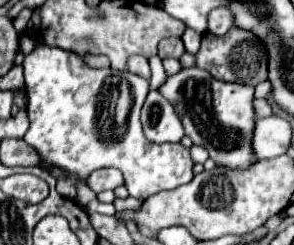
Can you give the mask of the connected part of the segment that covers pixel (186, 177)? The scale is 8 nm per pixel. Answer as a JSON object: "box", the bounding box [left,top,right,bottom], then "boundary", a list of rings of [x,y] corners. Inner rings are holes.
{"box":[23,45,195,200],"boundary":[[[41,45],[33,50],[33,54],[29,54],[23,60],[23,70],[25,70],[25,92],[27,92],[27,114],[29,114],[29,130],[25,132],[23,140],[35,148],[35,152],[41,158],[41,168],[51,172],[55,168],[65,171],[65,176],[57,178],[57,191],[63,197],[74,200],[77,194],[76,185],[79,179],[86,181],[89,174],[93,170],[105,168],[105,166],[113,166],[117,170],[123,172],[125,176],[125,186],[129,190],[129,196],[133,198],[141,198],[145,200],[147,196],[153,196],[155,192],[161,190],[173,190],[181,184],[187,184],[193,180],[193,166],[195,162],[191,160],[189,148],[185,148],[183,144],[151,144],[141,130],[139,124],[139,110],[143,106],[143,100],[149,92],[149,80],[135,76],[127,70],[113,70],[113,68],[105,68],[105,70],[97,70],[97,68],[89,68],[79,56],[75,56],[73,52],[63,52],[61,48]],[[121,82],[127,82],[131,88],[131,110],[127,114],[125,124],[117,124],[115,122],[115,106],[117,106],[117,98],[119,98],[119,86]],[[99,134],[119,134],[121,138],[111,138],[111,140],[103,140]]]}

